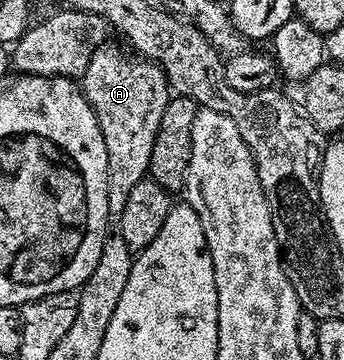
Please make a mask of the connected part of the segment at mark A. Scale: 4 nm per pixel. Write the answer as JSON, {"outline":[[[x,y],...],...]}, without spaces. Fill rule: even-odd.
{"outline":[[[112,42],[101,44],[90,58],[82,77],[84,97],[90,102],[102,130],[102,142],[106,142],[108,155],[108,223],[119,226],[122,210],[130,190],[148,176],[150,150],[154,150],[154,138],[158,134],[158,122],[162,122],[162,110],[170,99],[168,79],[153,60],[139,55],[127,56]]]}

